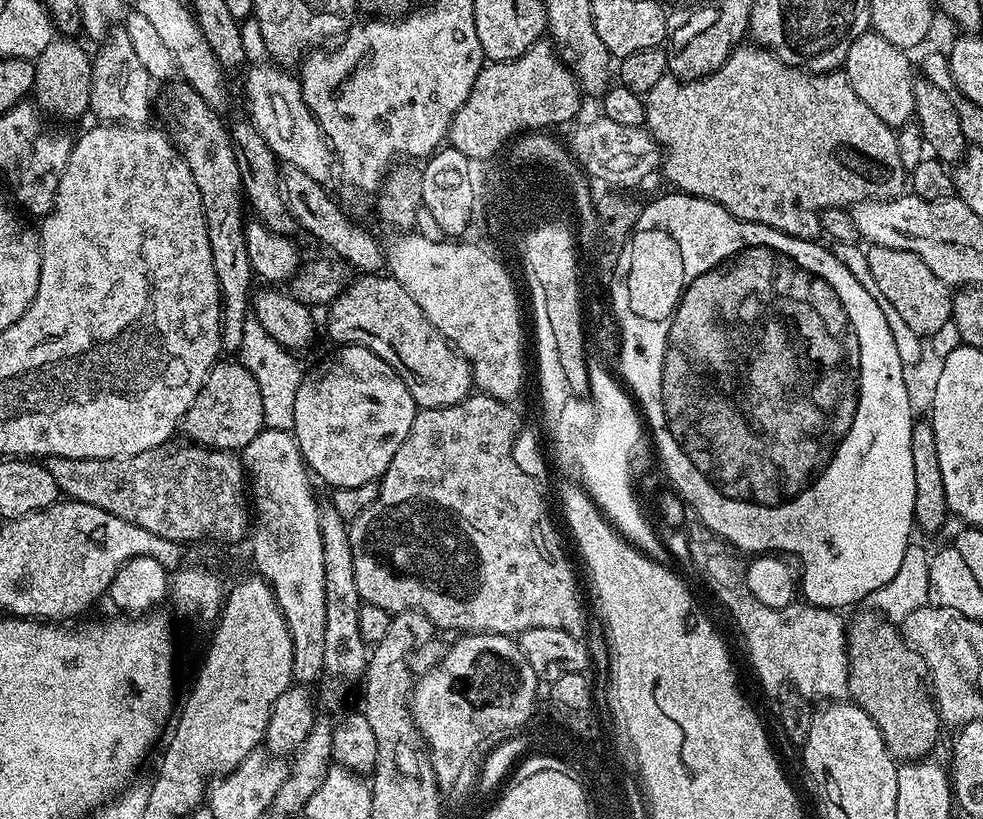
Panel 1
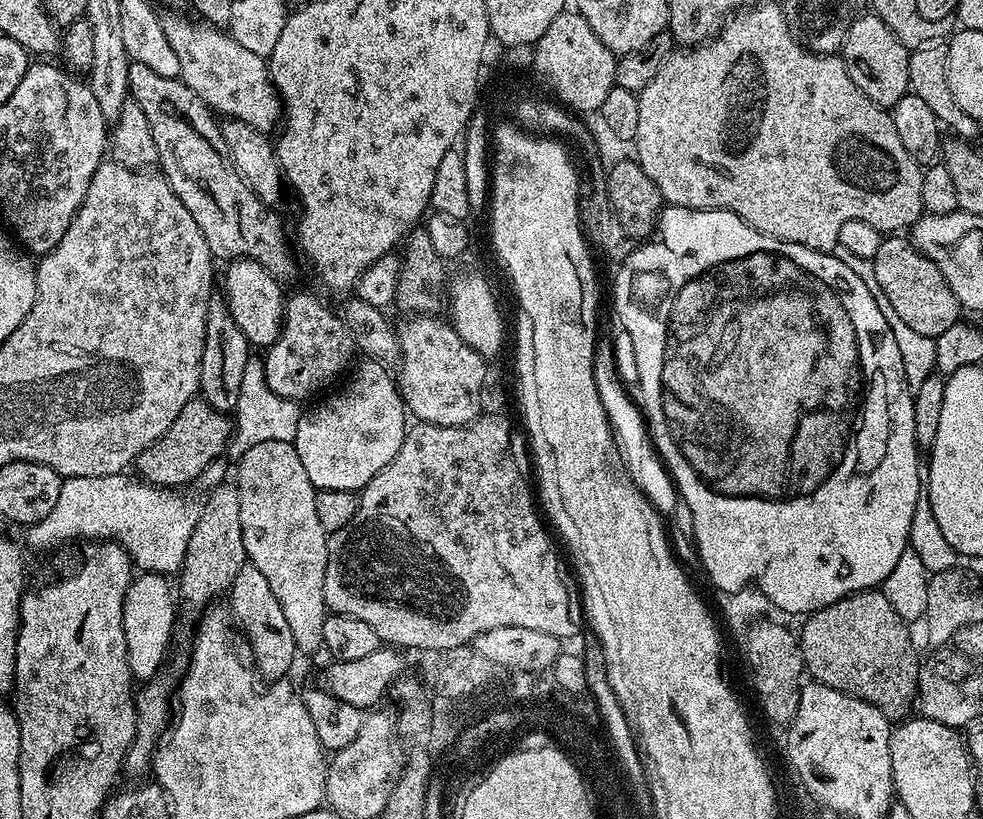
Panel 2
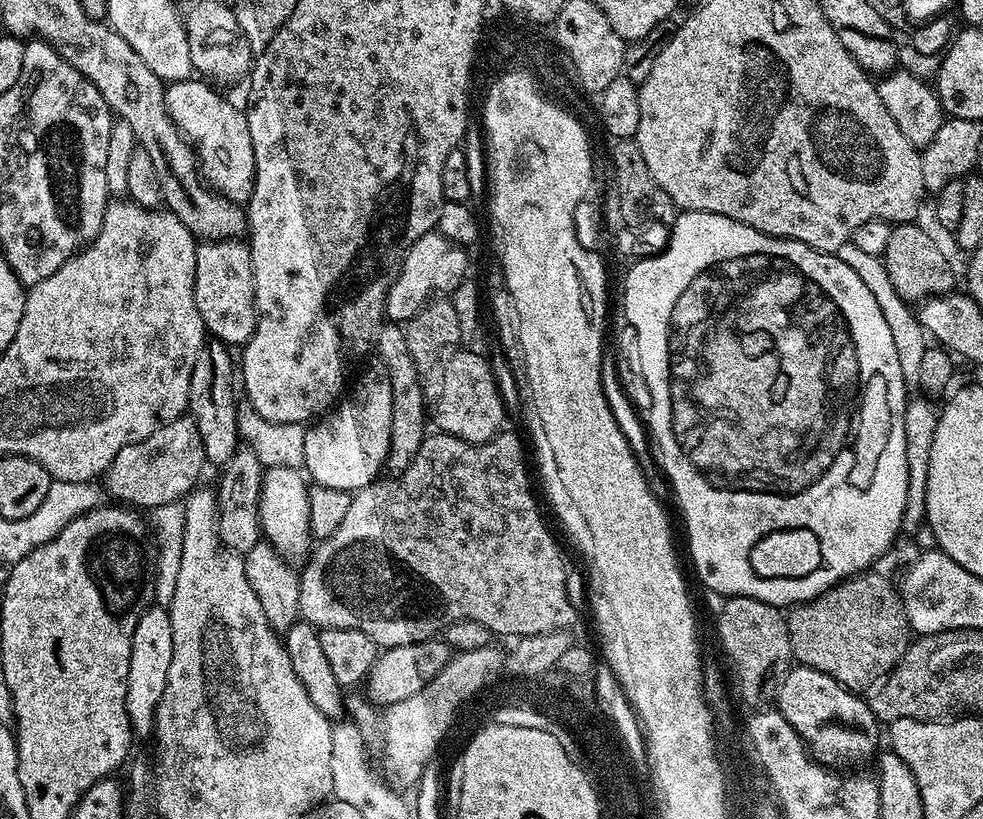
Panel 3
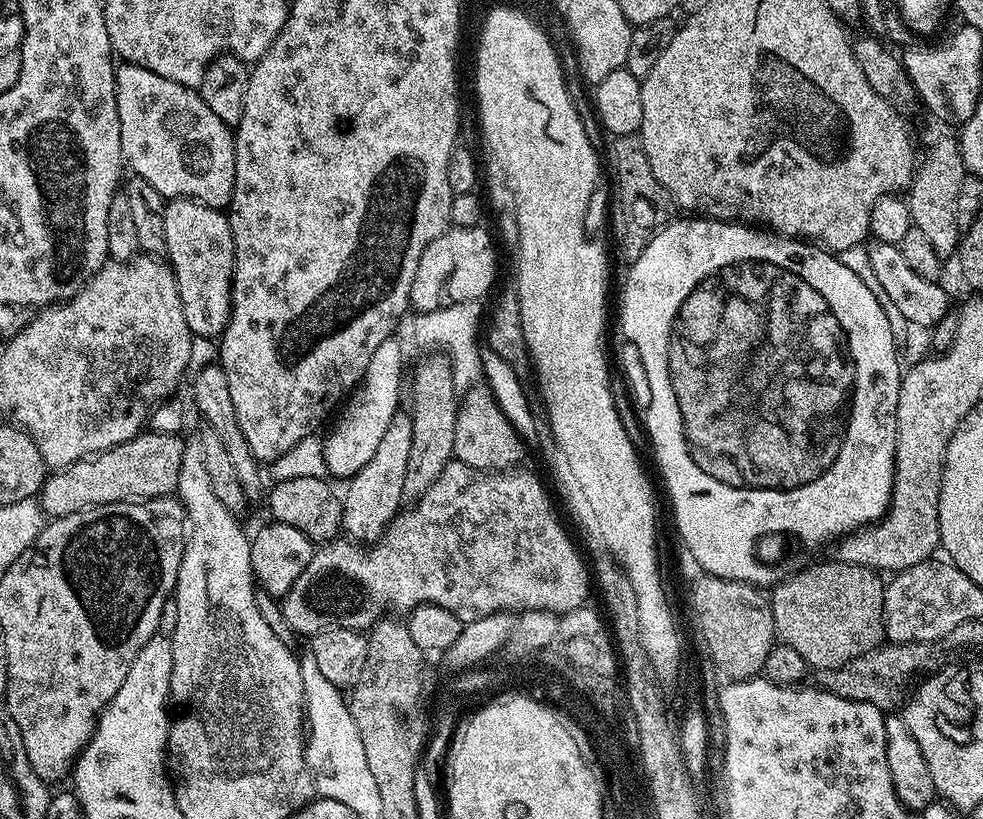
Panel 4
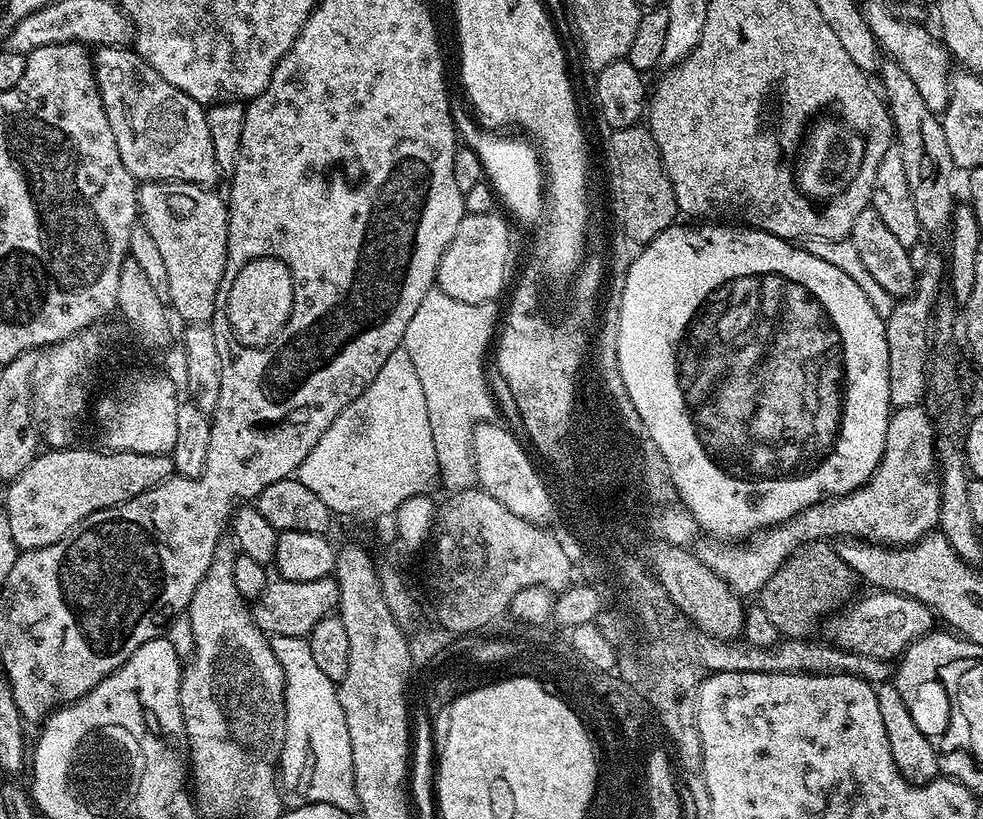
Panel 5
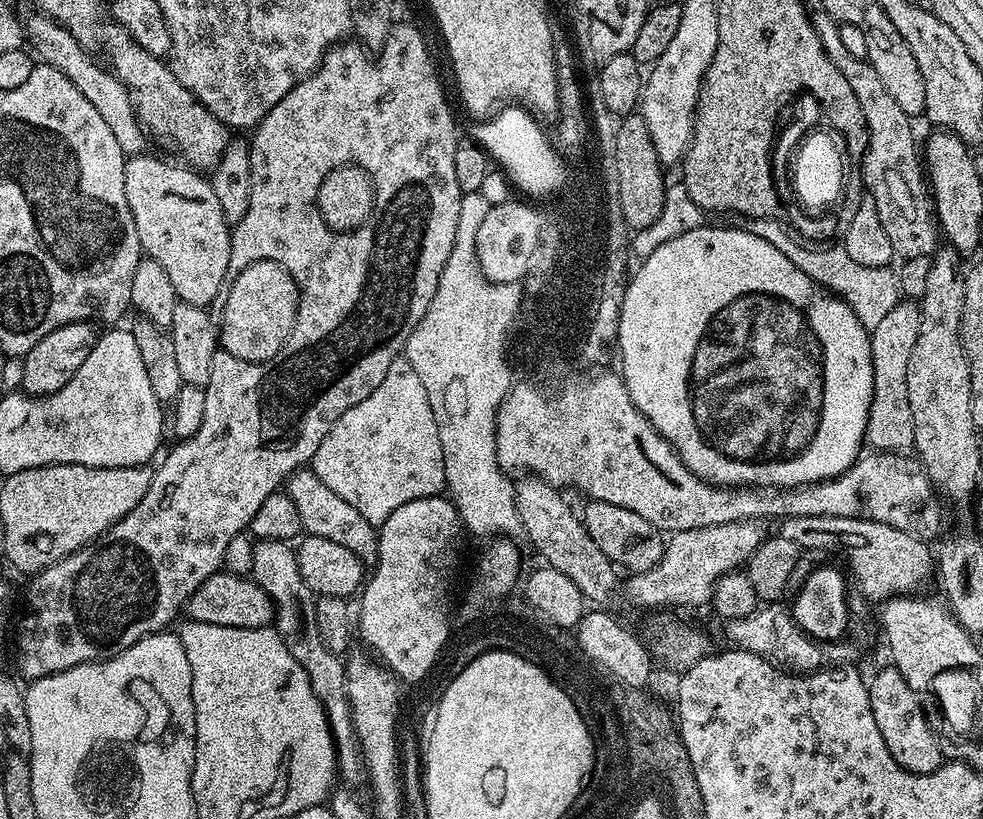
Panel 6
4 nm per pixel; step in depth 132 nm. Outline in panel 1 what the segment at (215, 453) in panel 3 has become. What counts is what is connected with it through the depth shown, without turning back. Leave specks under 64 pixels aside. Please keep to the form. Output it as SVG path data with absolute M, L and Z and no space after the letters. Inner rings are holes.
M168 82L159 89L154 108L164 119L163 127L180 157L188 163L202 194L206 230L210 238L210 254L214 258L214 274L220 287L220 347L225 353L239 353L244 323L250 318L250 301L254 295L254 273L246 254L246 197L236 161L236 148L229 129L220 121L221 113L212 108L183 82Z

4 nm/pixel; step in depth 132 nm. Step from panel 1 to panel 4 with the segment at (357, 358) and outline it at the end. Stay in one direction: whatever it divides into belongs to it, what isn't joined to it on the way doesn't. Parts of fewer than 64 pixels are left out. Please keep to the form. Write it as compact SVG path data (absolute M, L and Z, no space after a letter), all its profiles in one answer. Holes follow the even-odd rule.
M395 335L386 338L386 342L382 342L382 346L378 346L378 350L374 350L374 354L370 354L370 362L366 365L366 374L356 385L351 395L347 397L343 407L339 409L341 412L340 417L336 420L336 425L329 430L328 436L323 437L324 461L328 467L329 477L350 478L354 474L358 474L358 470L362 470L362 466L366 466L366 462L370 462L374 450L378 450L378 442L382 442L382 437L386 435L386 429L390 426L390 418L396 412L401 411L400 387L403 384L405 387L406 378L404 382L404 348L398 340Z

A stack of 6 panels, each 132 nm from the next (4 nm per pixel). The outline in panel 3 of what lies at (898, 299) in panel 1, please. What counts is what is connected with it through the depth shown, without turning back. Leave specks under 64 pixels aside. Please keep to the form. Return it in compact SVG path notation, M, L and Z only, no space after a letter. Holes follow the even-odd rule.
M916 222L895 225L882 257L886 266L886 274L890 274L890 282L894 282L894 290L898 290L901 298L909 302L923 302L929 300L931 296L947 296L955 289L952 287L956 284L956 272L952 269L947 254L936 245L935 238L918 225L919 223Z

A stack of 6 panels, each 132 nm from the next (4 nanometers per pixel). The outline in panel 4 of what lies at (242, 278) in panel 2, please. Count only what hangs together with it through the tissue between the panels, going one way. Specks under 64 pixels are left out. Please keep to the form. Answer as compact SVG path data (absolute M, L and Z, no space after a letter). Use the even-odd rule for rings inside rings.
M169 199L164 206L164 252L178 282L178 298L182 298L186 326L197 337L223 336L232 313L232 271L236 257L227 215L197 200Z

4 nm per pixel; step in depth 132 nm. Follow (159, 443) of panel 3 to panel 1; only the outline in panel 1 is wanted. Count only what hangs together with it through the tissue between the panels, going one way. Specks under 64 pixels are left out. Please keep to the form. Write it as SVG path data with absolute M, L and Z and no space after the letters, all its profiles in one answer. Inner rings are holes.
M239 362L213 364L204 379L202 390L198 390L198 398L194 398L182 421L182 432L192 439L189 441L193 445L225 450L243 449L265 427L258 382L254 382L254 374L250 374L250 370L246 370Z

